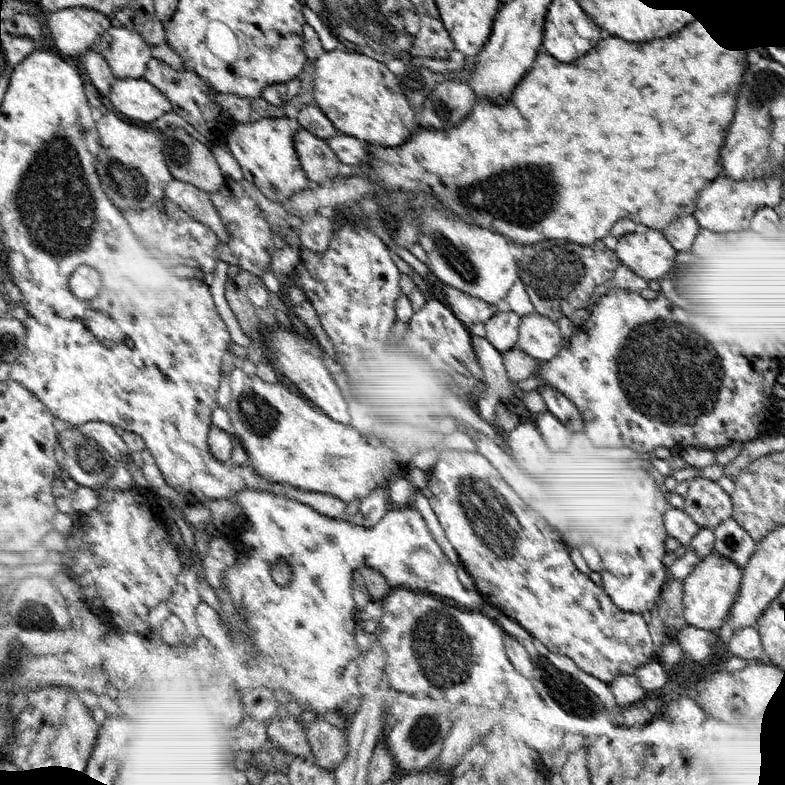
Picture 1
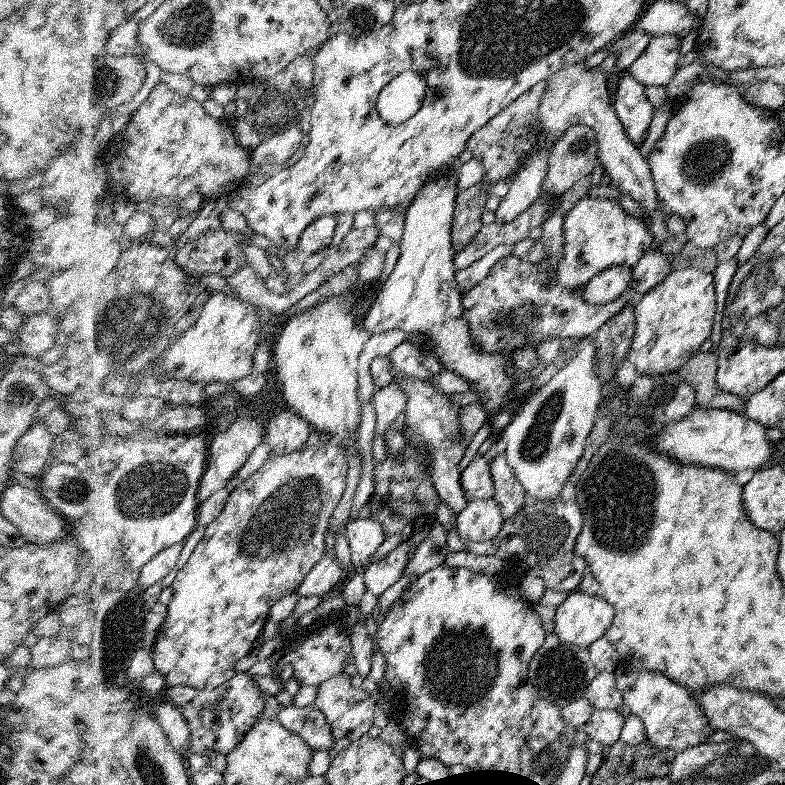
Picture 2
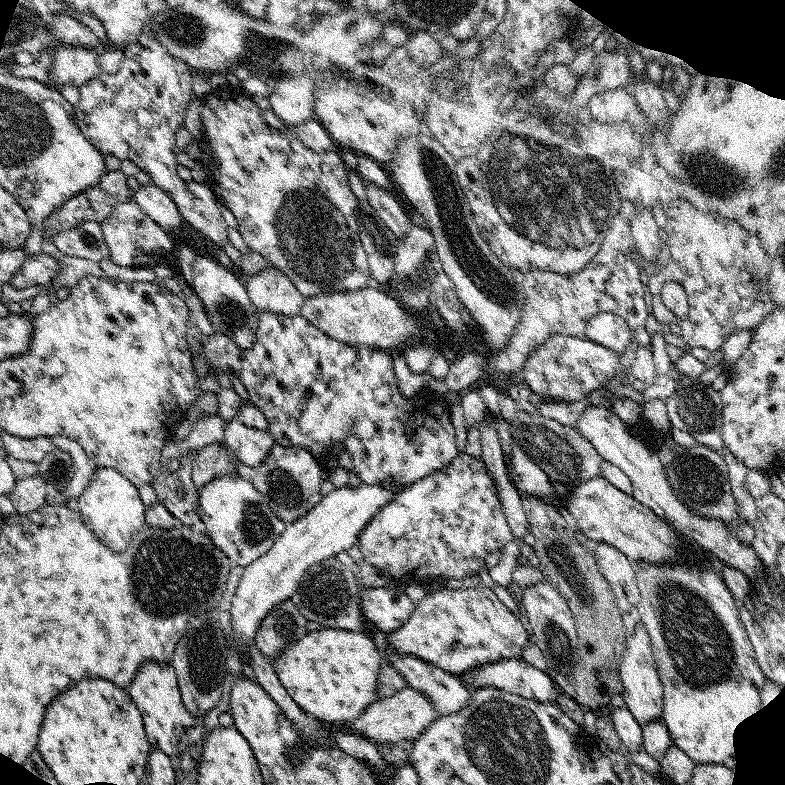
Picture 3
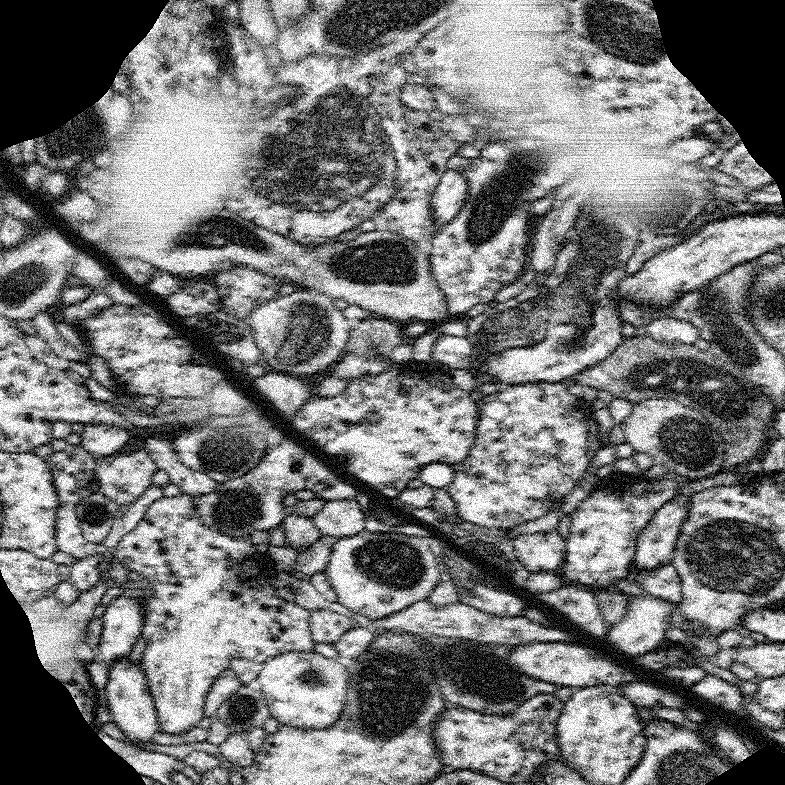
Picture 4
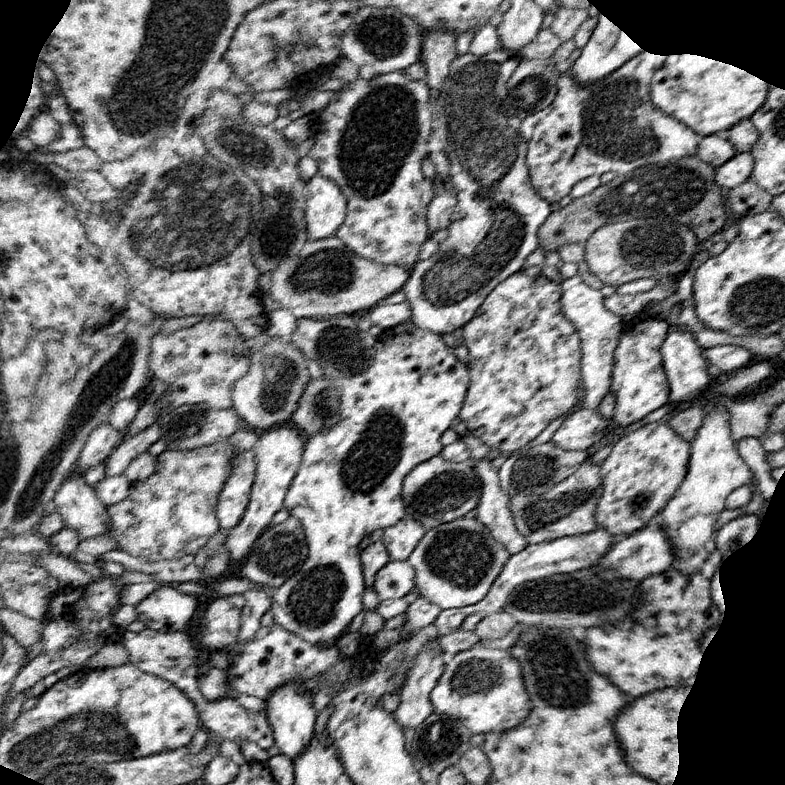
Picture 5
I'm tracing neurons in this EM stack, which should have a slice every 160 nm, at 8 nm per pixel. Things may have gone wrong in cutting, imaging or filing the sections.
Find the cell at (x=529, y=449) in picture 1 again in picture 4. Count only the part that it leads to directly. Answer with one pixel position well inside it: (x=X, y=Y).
(x=230, y=399)

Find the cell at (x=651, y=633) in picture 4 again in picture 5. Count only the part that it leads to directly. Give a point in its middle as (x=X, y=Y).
(x=716, y=469)

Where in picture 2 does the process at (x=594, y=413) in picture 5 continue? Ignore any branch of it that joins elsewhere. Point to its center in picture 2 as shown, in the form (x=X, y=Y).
(x=607, y=286)

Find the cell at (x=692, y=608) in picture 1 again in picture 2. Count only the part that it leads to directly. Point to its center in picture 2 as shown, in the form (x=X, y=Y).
(x=272, y=758)

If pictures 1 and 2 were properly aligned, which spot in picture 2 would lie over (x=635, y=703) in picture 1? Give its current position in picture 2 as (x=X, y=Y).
(x=132, y=689)

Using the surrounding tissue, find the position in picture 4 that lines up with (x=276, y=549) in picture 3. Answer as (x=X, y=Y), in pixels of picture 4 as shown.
(x=444, y=555)

